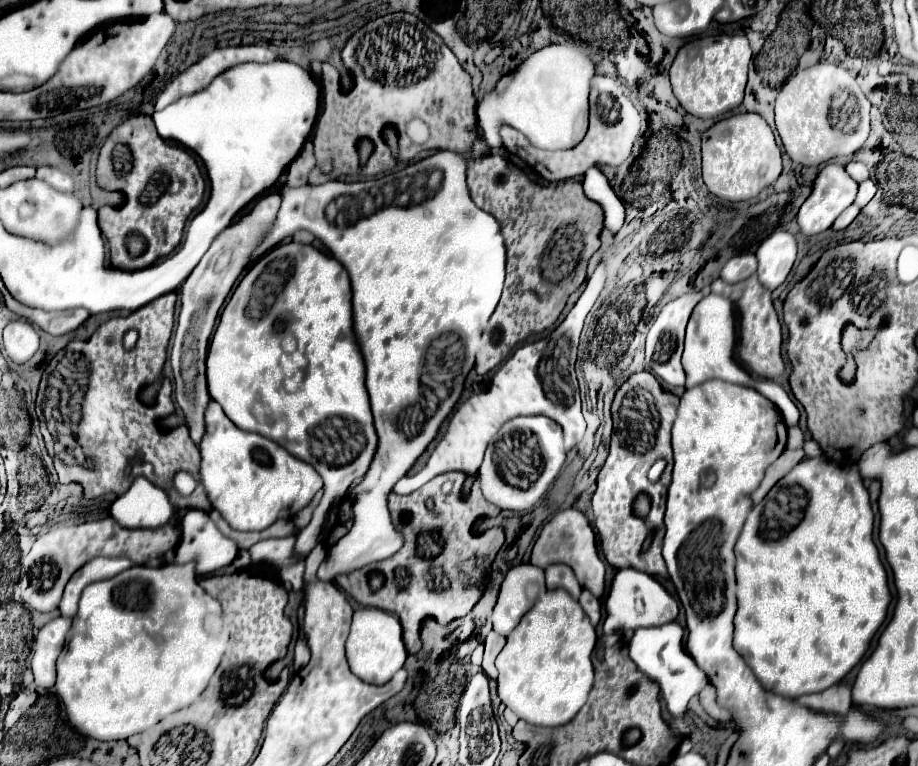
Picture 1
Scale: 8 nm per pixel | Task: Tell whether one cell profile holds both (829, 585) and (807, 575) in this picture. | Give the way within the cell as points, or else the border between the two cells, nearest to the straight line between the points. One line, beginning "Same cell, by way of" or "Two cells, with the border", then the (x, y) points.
Same cell, by way of (819, 582)

